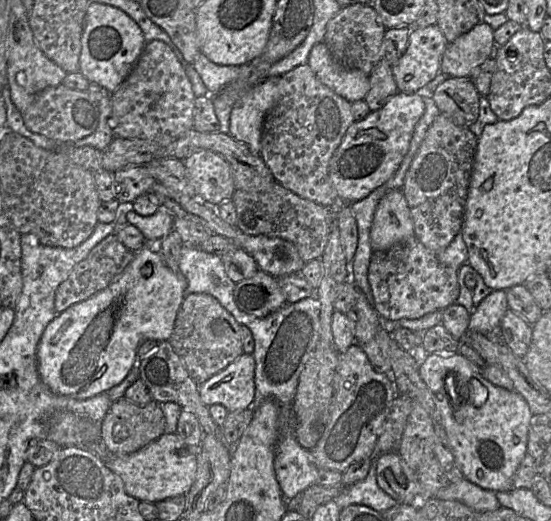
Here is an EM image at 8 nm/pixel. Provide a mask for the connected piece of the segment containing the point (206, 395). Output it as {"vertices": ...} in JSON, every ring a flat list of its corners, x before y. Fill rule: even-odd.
{"vertices":[[242,353,224,370,212,376,198,387,201,402,207,407,222,405,227,412,250,409,255,396,255,361,252,355]]}

